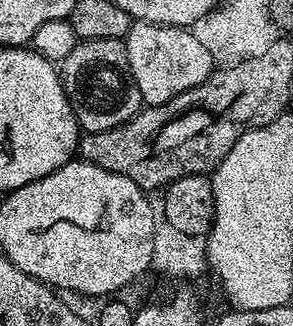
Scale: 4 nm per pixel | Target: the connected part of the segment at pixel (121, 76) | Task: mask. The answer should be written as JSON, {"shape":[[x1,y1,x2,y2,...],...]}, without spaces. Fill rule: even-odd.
{"shape":[[80,40,69,58,61,62,63,89,84,133,121,126,141,110,143,99,129,70,127,45,123,40]]}

